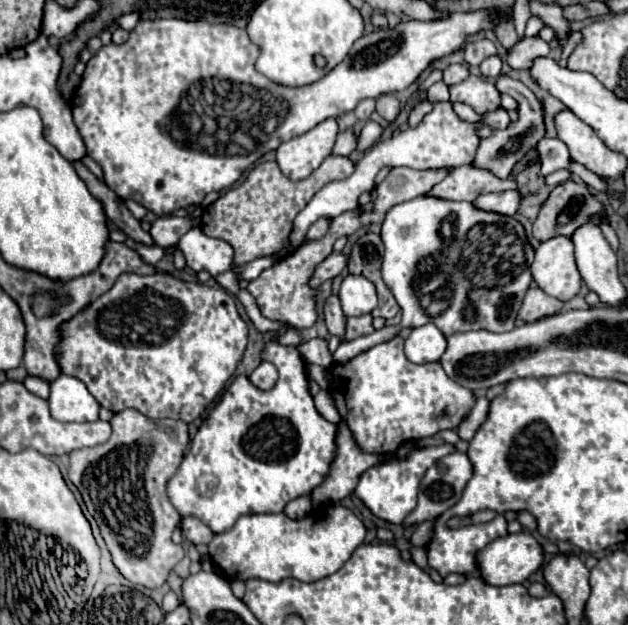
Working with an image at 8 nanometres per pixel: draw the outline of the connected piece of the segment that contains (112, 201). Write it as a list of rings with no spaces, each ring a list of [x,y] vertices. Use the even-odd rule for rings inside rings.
[[[74,161],[74,169],[82,177],[82,181],[86,181],[90,193],[94,193],[94,197],[98,197],[104,203],[104,211],[106,211],[108,219],[112,219],[130,239],[152,245],[152,237],[140,227],[138,219],[132,217],[132,213],[126,209],[124,201],[104,181],[100,181],[82,161]]]

